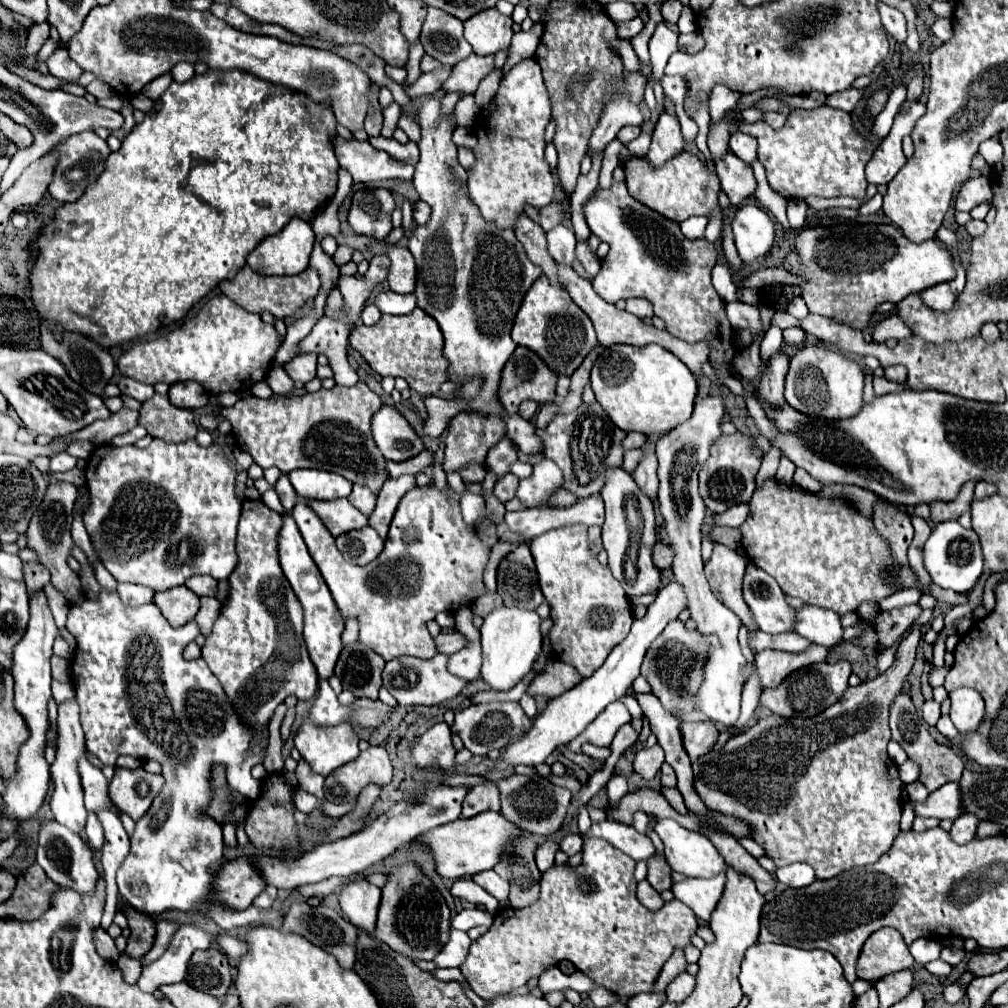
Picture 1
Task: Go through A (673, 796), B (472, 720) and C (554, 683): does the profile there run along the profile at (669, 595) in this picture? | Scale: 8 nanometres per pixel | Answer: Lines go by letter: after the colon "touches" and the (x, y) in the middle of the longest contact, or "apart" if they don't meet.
A: apart
B: touches (519, 736)
C: touches (567, 690)

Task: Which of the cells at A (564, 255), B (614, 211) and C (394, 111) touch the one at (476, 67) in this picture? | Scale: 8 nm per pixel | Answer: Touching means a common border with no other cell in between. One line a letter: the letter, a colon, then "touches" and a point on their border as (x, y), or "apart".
A: apart
B: apart
C: apart

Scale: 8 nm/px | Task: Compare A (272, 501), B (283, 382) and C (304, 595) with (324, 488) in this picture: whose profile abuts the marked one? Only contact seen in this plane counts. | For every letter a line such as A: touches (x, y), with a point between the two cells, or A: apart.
A: apart
B: apart
C: apart

